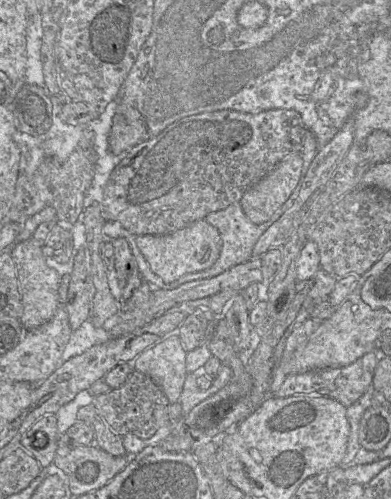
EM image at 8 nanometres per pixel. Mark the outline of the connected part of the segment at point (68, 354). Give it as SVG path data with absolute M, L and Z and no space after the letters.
M88 318L79 328L72 331L61 356L61 365L91 347L107 341L109 338L109 335L102 327L96 328L91 319Z

